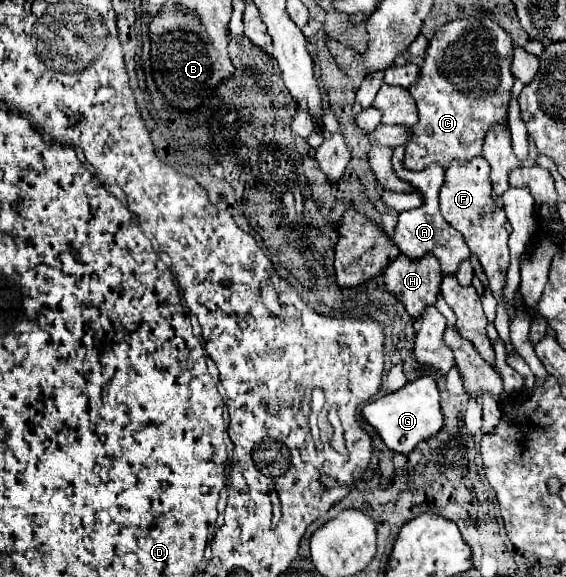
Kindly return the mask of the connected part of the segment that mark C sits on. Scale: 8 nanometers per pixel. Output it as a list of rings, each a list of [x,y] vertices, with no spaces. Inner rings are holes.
[[[490,19],[450,21],[440,27],[440,35],[434,33],[426,49],[424,65],[420,67],[420,79],[408,89],[418,107],[418,123],[408,127],[412,139],[404,147],[404,169],[422,171],[432,163],[448,169],[452,161],[470,161],[472,157],[482,155],[482,143],[488,129],[496,123],[508,123],[508,105],[514,85],[514,77],[510,73],[512,51],[514,45],[510,35]]]

